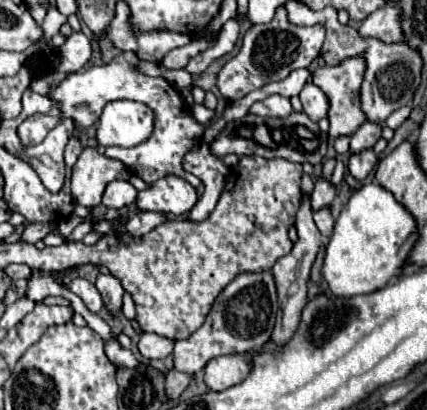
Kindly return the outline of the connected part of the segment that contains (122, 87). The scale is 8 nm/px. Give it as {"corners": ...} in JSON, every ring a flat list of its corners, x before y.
{"corners":[[119,53,109,65,91,67,83,73,71,73,65,81,61,81,53,89,51,97,59,103,63,115,71,117,75,125,81,125,81,127,93,125,109,101,131,99,131,101,145,103,155,113,155,125,153,125,153,133,149,135,149,139,129,149,107,147,103,149,103,153,107,157,123,161,127,169,133,175,139,175,145,183,153,183,165,175,177,175,189,181,193,187,199,187,201,179,187,173,181,163,183,163,183,155,193,145,197,145,197,141,201,141,205,125,193,119,193,115,189,113,189,107,183,103,181,93,173,85,169,85,169,81,165,81,163,77,149,77,141,73,137,65,139,65,139,57,135,53]]}

